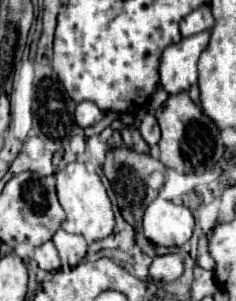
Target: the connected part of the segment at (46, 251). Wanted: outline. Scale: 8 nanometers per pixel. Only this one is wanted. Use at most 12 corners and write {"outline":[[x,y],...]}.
{"outline":[[52,242],[34,250],[34,260],[42,270],[58,270],[60,258]]}

